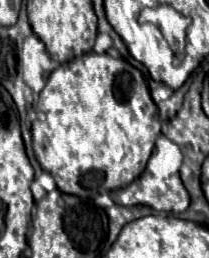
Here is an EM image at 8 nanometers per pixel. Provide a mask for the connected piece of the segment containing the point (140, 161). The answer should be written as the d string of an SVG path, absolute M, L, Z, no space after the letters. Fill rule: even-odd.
M89 52L53 70L39 94L35 112L37 120L33 122L31 134L37 160L55 178L61 192L75 196L105 192L105 188L117 190L131 184L145 170L155 140L161 134L157 106L143 74L129 62L125 64L121 58L111 58L109 54Z

